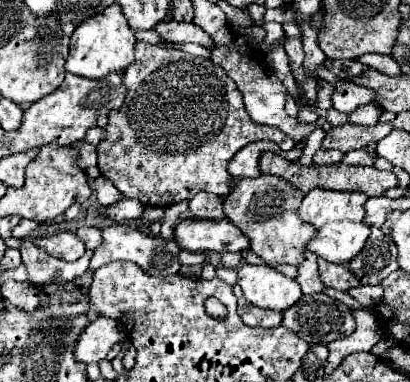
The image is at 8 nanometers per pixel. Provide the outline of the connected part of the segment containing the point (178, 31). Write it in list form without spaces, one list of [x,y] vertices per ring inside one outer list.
[[[168,21],[168,23],[158,23],[154,27],[164,41],[172,43],[198,43],[206,49],[214,49],[214,41],[208,37],[204,29],[200,29],[194,23],[178,23],[178,21]]]

